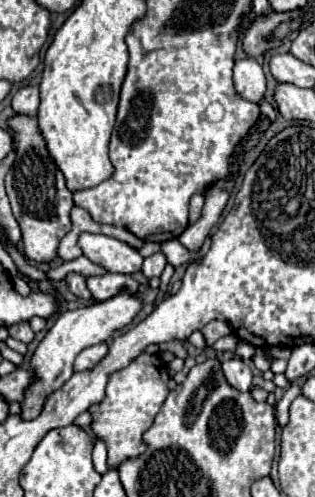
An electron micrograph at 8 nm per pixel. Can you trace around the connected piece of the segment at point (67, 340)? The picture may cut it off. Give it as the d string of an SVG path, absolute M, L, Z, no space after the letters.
M120 291L118 295L114 295L114 297L106 299L106 301L96 301L92 305L88 305L88 307L80 307L80 309L60 313L60 317L48 329L46 337L42 339L42 343L38 345L38 349L36 349L36 353L32 357L32 371L36 373L38 383L34 383L26 391L26 399L22 401L22 417L24 419L36 417L40 413L40 409L42 409L42 403L44 403L46 395L56 391L58 387L62 387L72 377L74 359L82 349L108 341L112 337L112 333L116 333L116 331L124 329L126 325L130 325L132 319L140 313L140 309L142 309L142 299L138 297L138 293Z

